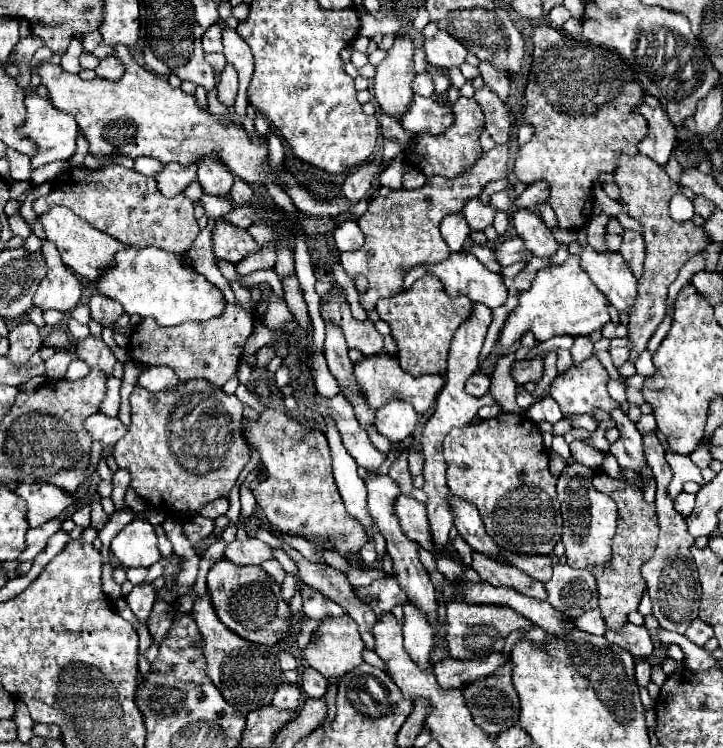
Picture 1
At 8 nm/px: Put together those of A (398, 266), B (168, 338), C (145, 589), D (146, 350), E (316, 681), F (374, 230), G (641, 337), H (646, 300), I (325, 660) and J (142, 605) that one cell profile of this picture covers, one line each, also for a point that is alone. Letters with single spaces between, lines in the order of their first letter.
A F
B D
C J
E
G H
I

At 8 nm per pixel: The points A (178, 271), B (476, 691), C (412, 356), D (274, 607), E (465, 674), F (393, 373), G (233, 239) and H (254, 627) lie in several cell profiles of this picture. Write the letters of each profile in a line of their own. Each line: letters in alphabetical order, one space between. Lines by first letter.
A
B
C
D H
E
F
G

